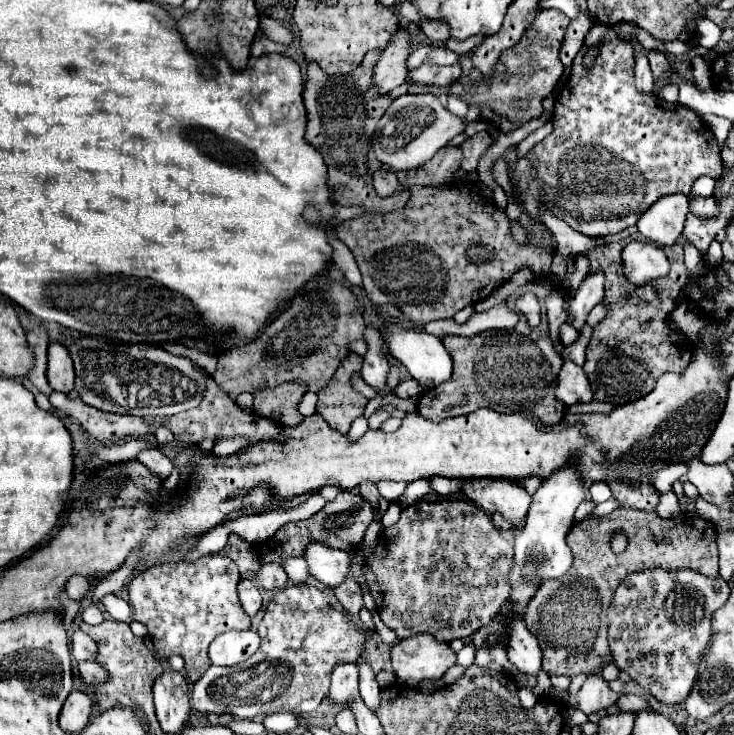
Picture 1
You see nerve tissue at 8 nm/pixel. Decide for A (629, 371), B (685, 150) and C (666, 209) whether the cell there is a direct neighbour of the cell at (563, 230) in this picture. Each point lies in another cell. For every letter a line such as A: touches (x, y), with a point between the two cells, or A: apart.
A: touches (591, 248)
B: touches (562, 219)
C: apart

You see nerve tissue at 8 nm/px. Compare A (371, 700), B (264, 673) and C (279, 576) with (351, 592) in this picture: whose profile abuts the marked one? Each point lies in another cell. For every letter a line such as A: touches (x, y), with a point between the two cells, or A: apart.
A: apart
B: touches (350, 615)
C: apart

